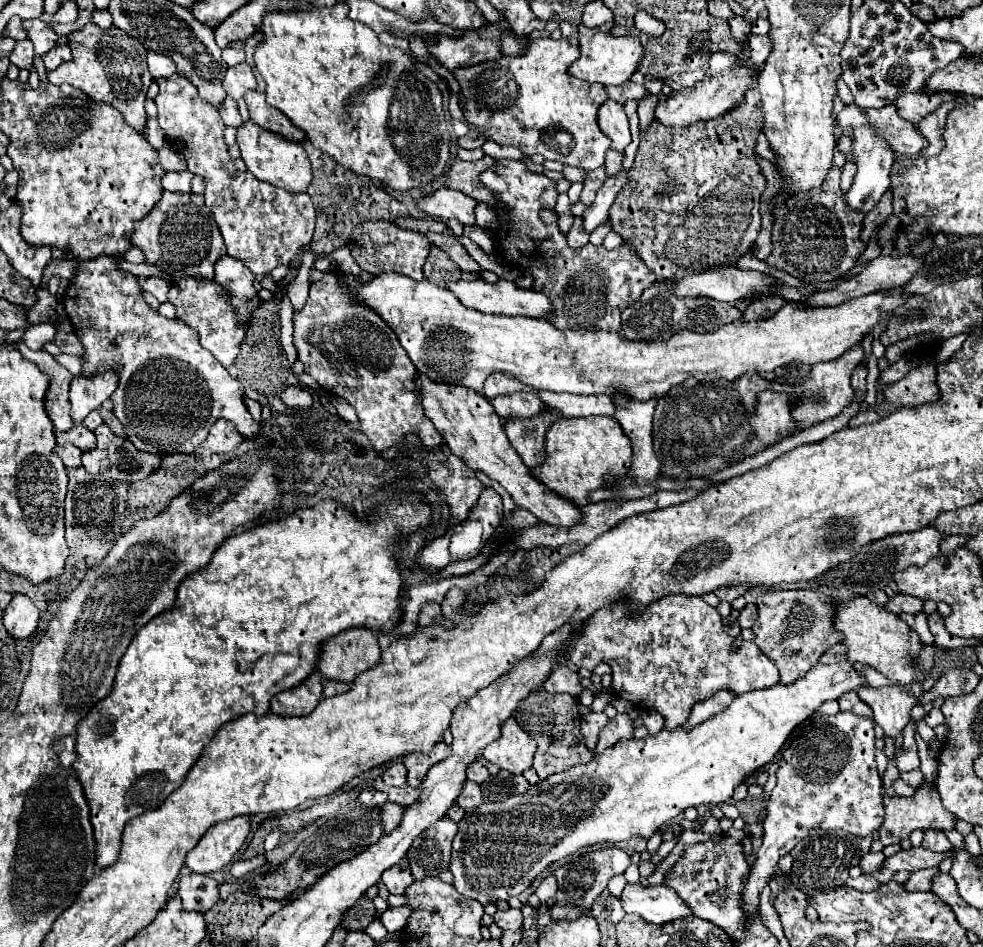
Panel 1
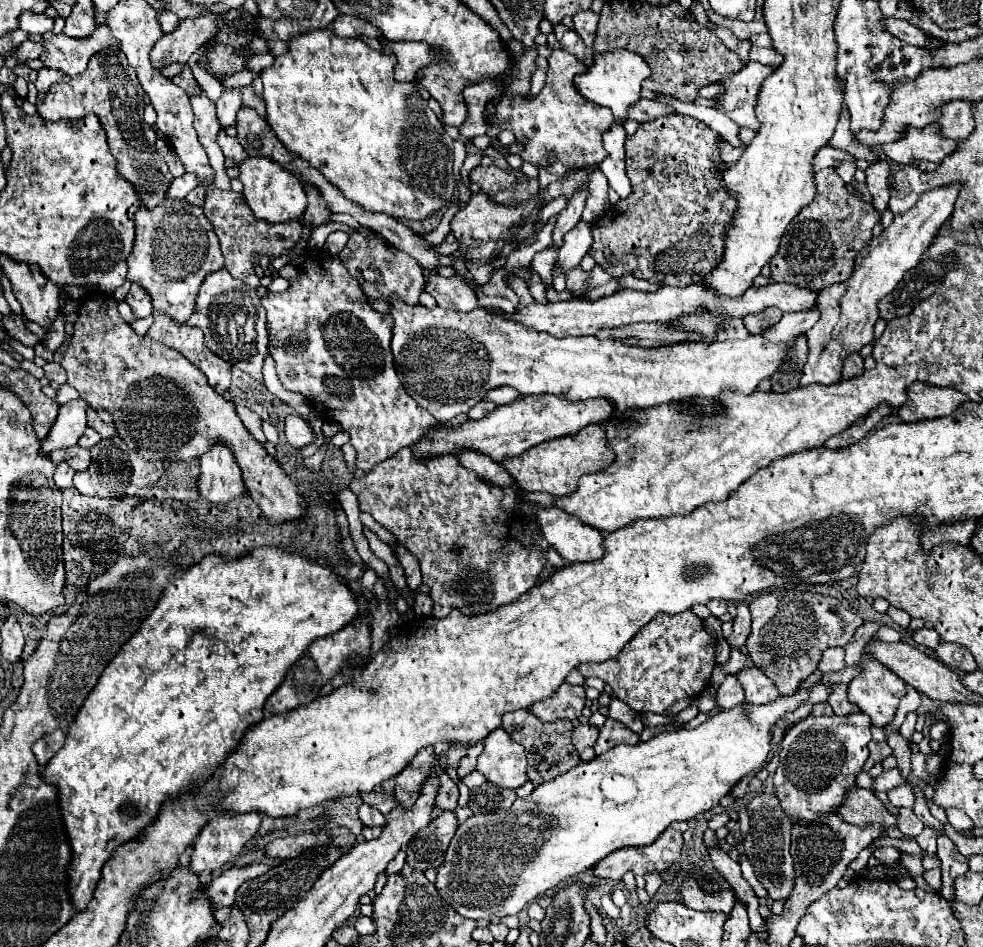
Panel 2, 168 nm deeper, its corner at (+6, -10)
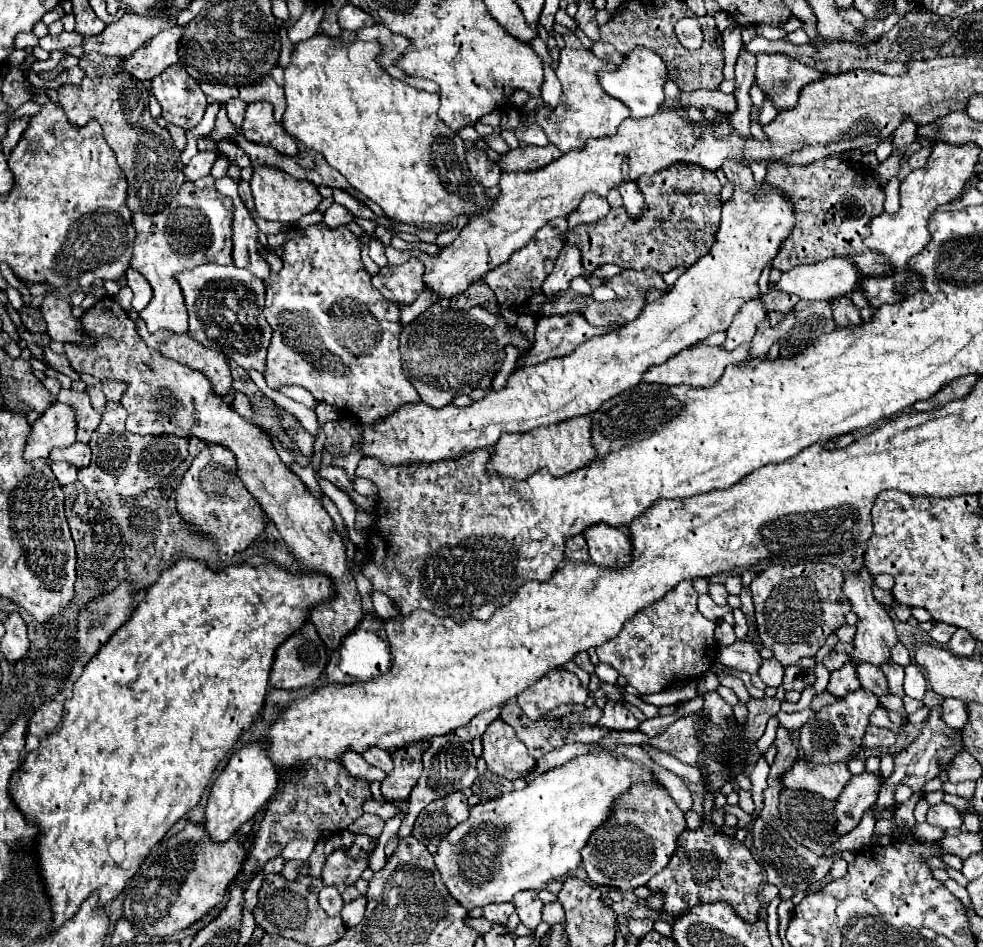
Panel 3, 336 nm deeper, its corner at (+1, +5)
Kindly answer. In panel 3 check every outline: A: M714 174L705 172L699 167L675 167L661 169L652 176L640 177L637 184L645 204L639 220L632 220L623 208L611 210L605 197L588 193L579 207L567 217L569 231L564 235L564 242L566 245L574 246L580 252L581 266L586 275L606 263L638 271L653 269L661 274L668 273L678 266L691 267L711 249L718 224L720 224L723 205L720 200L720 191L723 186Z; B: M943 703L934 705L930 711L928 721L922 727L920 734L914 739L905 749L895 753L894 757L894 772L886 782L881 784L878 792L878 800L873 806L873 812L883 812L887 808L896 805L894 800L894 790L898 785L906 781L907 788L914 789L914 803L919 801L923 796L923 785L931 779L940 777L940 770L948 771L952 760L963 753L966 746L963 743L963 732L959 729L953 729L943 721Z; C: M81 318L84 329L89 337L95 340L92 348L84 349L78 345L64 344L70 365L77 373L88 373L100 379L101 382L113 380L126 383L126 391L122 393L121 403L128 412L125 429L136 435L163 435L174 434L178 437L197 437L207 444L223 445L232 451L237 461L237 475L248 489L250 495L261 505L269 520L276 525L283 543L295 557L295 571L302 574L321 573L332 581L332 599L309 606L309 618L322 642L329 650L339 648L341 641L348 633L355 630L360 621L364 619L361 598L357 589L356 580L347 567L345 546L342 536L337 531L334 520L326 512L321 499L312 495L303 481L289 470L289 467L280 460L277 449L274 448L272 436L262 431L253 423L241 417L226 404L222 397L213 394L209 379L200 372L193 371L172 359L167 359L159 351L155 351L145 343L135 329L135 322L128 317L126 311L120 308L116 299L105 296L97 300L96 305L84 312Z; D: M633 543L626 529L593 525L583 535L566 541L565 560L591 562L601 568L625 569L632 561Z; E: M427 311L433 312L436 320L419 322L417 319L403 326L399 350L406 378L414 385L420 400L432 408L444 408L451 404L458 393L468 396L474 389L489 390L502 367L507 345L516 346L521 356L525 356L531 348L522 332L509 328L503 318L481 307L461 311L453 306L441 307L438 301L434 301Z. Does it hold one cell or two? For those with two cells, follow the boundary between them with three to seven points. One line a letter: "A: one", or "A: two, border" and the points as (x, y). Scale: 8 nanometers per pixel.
A: two, border (610, 209), (595, 221), (578, 224), (569, 230)
B: one
C: one
D: two, border (584, 534), (583, 537), (587, 543), (588, 556), (591, 561)
E: one

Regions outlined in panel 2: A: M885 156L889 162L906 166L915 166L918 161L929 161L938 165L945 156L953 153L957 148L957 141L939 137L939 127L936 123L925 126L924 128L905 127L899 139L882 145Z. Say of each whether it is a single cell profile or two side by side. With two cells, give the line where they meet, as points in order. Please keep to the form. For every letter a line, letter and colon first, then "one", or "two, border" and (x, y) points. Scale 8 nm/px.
A: one

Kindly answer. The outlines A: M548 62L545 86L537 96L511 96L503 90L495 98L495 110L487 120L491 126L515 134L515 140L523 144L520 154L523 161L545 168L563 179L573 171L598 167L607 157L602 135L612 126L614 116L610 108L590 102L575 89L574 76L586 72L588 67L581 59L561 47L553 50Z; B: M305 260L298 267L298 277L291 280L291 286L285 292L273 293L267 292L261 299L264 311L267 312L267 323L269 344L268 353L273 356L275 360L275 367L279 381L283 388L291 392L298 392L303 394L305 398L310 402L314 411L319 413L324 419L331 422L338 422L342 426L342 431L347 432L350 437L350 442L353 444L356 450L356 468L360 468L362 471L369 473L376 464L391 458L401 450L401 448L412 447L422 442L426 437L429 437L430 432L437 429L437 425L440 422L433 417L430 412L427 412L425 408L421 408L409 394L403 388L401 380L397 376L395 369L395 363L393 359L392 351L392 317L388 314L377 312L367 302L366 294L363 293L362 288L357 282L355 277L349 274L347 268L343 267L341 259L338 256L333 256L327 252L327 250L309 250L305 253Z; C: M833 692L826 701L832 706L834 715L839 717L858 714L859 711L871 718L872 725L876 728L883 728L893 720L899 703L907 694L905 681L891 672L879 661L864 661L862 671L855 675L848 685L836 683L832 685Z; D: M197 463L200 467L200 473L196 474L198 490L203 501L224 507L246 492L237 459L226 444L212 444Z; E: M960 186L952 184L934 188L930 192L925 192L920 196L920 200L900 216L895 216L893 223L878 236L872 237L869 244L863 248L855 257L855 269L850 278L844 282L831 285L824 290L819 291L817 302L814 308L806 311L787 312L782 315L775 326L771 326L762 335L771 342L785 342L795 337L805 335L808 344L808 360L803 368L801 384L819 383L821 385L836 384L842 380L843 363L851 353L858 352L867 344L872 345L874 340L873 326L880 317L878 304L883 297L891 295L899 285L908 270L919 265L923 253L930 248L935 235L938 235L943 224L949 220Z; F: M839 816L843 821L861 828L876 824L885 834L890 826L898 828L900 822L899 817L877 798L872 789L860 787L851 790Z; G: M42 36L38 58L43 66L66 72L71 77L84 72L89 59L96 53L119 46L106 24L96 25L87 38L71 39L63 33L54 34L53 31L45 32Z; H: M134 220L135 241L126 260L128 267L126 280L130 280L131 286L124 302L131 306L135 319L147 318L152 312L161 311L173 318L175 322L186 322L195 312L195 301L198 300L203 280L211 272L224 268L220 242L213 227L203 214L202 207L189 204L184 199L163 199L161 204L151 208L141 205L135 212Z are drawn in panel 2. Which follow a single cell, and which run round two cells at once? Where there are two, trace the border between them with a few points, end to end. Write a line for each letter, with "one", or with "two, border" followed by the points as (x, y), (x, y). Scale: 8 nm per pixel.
A: one
B: one
C: two, border (848, 685), (847, 697), (860, 710)
D: one
E: two, border (816, 304), (821, 314), (818, 320), (803, 334)
F: one
G: one
H: two, border (131, 283), (136, 282), (147, 292), (151, 298), (153, 311)

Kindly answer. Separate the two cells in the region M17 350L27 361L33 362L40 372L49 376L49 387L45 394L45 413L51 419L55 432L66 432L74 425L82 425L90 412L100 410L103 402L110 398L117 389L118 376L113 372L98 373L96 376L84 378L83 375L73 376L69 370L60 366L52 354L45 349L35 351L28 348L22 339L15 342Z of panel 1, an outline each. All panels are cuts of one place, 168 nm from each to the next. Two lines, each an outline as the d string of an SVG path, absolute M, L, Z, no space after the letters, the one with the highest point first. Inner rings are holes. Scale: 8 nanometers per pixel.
M22 339L15 342L17 350L27 361L33 362L40 372L49 376L49 387L45 394L45 413L51 419L55 432L70 430L73 419L70 415L69 390L70 382L74 376L56 362L52 354L45 349L35 351L28 348Z
M113 372L84 378L74 376L70 382L70 415L74 425L82 425L90 412L100 410L103 402L117 389L118 376Z

